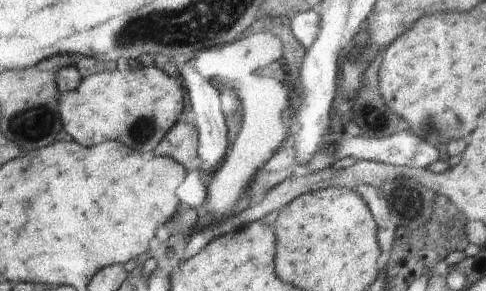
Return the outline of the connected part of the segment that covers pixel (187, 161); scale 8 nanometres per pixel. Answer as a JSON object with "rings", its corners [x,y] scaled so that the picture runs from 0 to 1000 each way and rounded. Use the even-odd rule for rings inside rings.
{"rings":[[[368,419],[350,447],[337,481],[337,502],[329,495],[329,515],[317,515],[321,536],[350,536],[362,557],[370,557],[383,584],[405,564],[407,471],[403,440],[389,423]]]}

